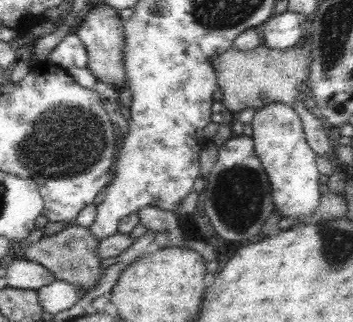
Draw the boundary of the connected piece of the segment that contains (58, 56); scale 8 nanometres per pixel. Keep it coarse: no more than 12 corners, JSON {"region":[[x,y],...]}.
{"region":[[70,33],[50,53],[47,62],[64,70],[87,68],[85,44]]}

